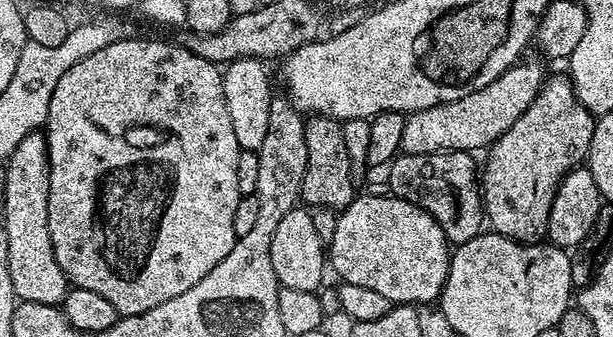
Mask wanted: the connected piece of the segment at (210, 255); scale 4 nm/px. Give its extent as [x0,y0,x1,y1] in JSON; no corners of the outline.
[45,36,241,316]

